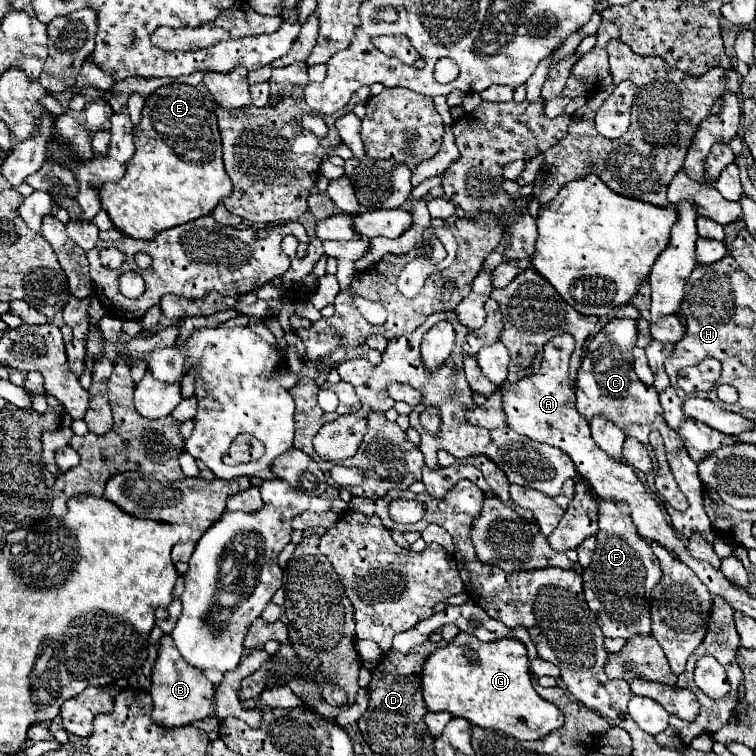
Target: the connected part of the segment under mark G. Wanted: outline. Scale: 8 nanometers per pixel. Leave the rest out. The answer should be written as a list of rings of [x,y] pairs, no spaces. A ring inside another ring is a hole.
[[[460,632],[446,648],[438,648],[428,656],[422,672],[422,694],[430,712],[450,712],[452,716],[466,718],[480,728],[502,730],[518,740],[544,738],[548,732],[564,724],[564,712],[556,704],[540,698],[534,692],[532,676],[528,668],[526,646],[514,638],[502,638],[496,642],[480,642],[476,636]]]

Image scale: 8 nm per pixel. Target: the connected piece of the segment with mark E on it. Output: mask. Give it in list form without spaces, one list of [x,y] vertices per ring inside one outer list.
[[[172,84],[162,86],[150,94],[142,110],[142,120],[134,130],[134,142],[136,154],[126,164],[126,174],[116,184],[104,184],[100,194],[102,206],[108,210],[110,220],[124,234],[132,238],[156,236],[156,232],[210,214],[222,198],[232,194],[232,180],[226,174],[222,162],[222,142],[214,114],[214,102],[202,88]]]

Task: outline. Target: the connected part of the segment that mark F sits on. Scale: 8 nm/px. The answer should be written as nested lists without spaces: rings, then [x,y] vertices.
[[[594,496],[594,498],[596,498],[596,502],[598,502],[598,526],[600,526],[600,530],[598,530],[598,534],[596,534],[598,546],[596,546],[596,550],[594,550],[592,562],[590,562],[590,566],[584,570],[584,596],[586,596],[586,602],[588,602],[590,610],[596,614],[598,624],[600,624],[600,630],[602,630],[602,634],[604,634],[606,638],[626,638],[626,640],[628,640],[628,638],[632,638],[632,636],[650,636],[650,592],[652,592],[652,588],[662,580],[660,562],[658,562],[658,558],[654,556],[650,544],[644,542],[644,540],[640,540],[640,536],[638,536],[638,532],[636,532],[636,526],[632,524],[632,520],[628,520],[628,508],[624,508],[624,504],[610,504],[610,500],[600,500],[598,496]]]

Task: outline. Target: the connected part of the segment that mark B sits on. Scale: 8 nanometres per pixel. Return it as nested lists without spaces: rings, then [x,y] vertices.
[[[164,634],[160,640],[158,658],[152,670],[150,696],[154,702],[152,722],[164,728],[188,726],[200,718],[214,714],[214,686],[204,678],[202,672],[196,672],[196,668],[192,670],[188,668],[188,664],[184,664],[184,658],[180,656],[180,652],[176,652],[176,646],[172,644],[172,638],[168,634]]]

